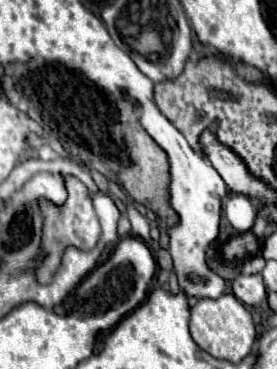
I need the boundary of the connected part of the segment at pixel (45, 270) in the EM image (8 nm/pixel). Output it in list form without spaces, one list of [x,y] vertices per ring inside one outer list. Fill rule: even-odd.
[[[67,176],[67,192],[69,192],[69,198],[61,208],[57,208],[49,202],[41,204],[41,212],[45,216],[45,226],[43,226],[43,262],[37,270],[37,276],[39,276],[39,282],[43,282],[43,284],[47,284],[51,280],[51,274],[57,270],[61,254],[67,246],[75,246],[79,250],[91,250],[97,244],[99,234],[101,234],[101,226],[95,216],[95,210],[93,210],[91,198],[89,198],[89,190],[75,176]]]

